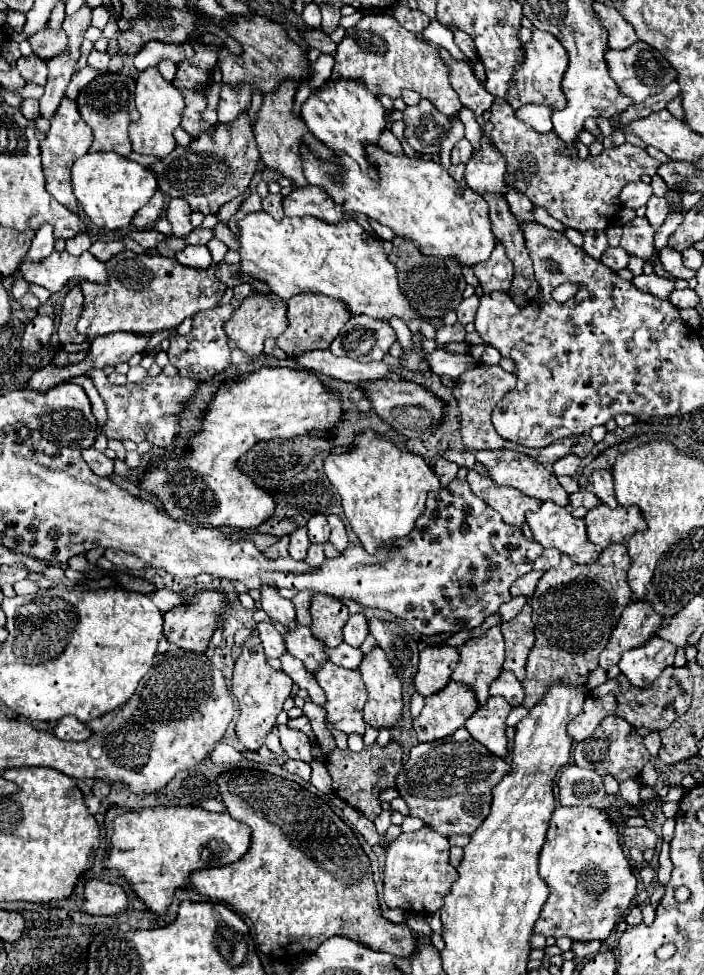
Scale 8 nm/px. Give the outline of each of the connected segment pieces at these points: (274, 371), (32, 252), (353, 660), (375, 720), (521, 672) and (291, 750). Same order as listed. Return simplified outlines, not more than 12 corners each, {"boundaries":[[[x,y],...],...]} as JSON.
{"boundaries":[[[261,368],[219,388],[191,450],[141,488],[175,520],[255,530],[275,494],[237,460],[333,430],[313,372]],[[51,226],[35,232],[27,252],[29,262],[41,262],[53,252]],[[349,646],[325,648],[325,654],[333,664],[343,668],[359,668],[363,652]],[[383,654],[359,672],[369,694],[365,724],[393,728],[401,718],[401,680]],[[531,606],[501,624],[505,670],[525,678],[527,656],[535,644]],[[287,724],[277,736],[289,758],[313,760],[309,738]]]}

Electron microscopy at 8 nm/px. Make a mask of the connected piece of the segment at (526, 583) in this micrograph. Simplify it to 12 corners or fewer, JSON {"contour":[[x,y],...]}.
{"contour":[[535,570],[513,584],[511,596],[531,598],[541,572]]}

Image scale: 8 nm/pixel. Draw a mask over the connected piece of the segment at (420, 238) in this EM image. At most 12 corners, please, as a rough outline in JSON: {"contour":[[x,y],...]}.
{"contour":[[371,146],[381,182],[345,154],[303,150],[309,184],[423,256],[491,256],[487,202],[439,162]]}

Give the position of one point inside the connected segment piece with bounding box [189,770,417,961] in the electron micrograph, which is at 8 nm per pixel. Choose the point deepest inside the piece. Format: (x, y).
(306, 878)

